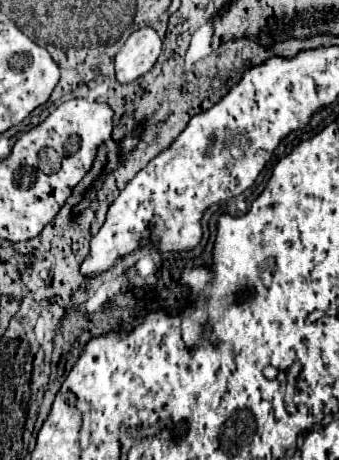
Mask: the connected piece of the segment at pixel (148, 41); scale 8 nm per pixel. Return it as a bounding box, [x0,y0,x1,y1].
[115,26,161,84]

